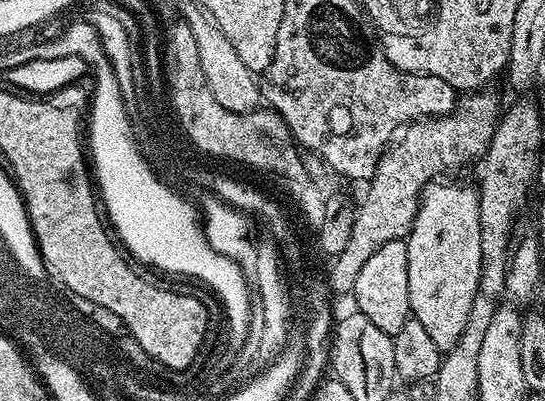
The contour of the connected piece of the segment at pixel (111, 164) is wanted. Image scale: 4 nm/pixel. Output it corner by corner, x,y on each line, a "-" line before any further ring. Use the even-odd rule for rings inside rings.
117,75
111,77
111,85
103,85
103,77
93,77
93,85
99,89
99,105
89,105
89,157
93,162
93,177
101,194
101,205
109,218
110,228
117,237
119,232
118,240
122,248
136,262
144,261
147,265
169,273
199,279
217,293
225,307
229,333
229,351
222,362
229,364
251,335
251,287
247,285
247,275
237,262
221,256
213,249
206,233
195,233
198,225
191,225
191,217
198,213
194,204
160,180
160,176
148,164
133,136
-
187,237
191,237
191,241
187,241

